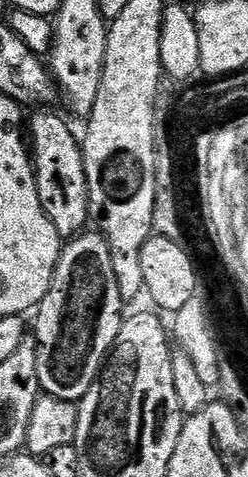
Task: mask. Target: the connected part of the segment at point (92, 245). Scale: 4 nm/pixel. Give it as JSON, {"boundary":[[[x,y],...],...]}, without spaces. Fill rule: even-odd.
{"boundary":[[[86,231],[76,239],[70,240],[61,250],[61,258],[57,260],[57,270],[53,276],[51,287],[35,310],[35,316],[37,316],[37,334],[35,334],[37,370],[42,394],[55,399],[80,403],[83,395],[87,395],[87,391],[101,374],[109,351],[113,348],[115,339],[119,335],[123,320],[121,308],[123,308],[123,302],[119,295],[119,279],[115,279],[111,251],[103,234],[99,231]]]}

